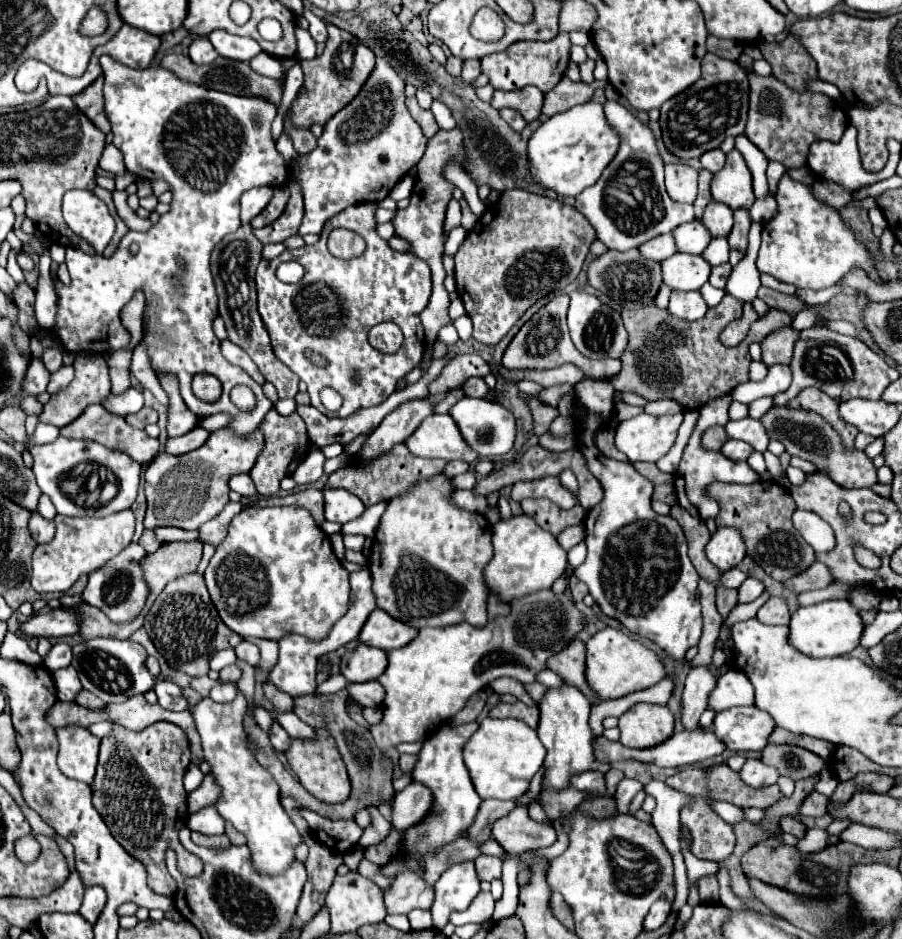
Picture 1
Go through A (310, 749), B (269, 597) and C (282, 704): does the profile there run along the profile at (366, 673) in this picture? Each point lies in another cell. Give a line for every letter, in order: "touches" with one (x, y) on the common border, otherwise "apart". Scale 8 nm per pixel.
A: apart
B: apart
C: apart

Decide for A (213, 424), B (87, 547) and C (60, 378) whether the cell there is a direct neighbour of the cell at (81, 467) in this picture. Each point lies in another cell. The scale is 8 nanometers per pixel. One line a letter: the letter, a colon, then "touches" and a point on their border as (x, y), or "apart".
A: apart
B: touches (92, 516)
C: apart

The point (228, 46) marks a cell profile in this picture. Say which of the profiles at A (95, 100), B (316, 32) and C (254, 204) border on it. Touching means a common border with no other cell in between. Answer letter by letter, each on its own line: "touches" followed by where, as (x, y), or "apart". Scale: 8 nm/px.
A: apart
B: apart
C: apart

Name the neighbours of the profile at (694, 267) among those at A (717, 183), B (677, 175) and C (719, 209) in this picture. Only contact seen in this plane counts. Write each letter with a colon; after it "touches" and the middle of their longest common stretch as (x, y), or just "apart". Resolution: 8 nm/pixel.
A: apart
B: apart
C: apart

